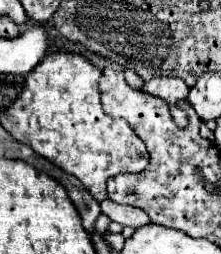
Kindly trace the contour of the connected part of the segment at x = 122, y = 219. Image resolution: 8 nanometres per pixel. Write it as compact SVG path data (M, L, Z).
M105 199L101 203L101 209L103 209L103 213L111 221L121 223L121 225L127 225L127 227L133 227L133 229L141 229L143 225L149 225L151 223L151 219L147 217L147 213L143 209L129 207L129 205L119 205L119 203L113 203L109 199Z

